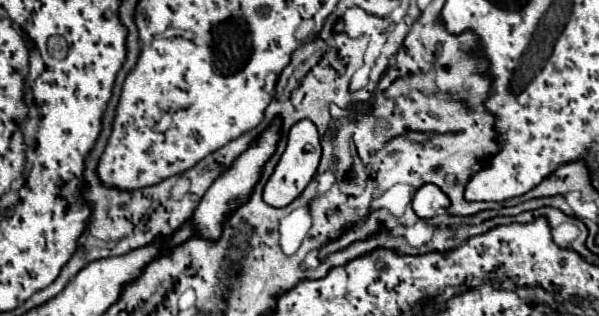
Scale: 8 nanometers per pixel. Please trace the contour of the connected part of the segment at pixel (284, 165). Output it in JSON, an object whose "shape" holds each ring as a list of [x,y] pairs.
{"shape":[[[301,119],[297,121],[287,135],[287,147],[279,159],[279,163],[275,165],[273,175],[269,177],[265,189],[263,189],[263,199],[267,205],[271,207],[285,207],[289,205],[293,199],[297,199],[301,195],[301,191],[309,185],[309,181],[313,179],[317,165],[319,165],[322,155],[320,137],[317,127],[309,121],[309,119]]]}

